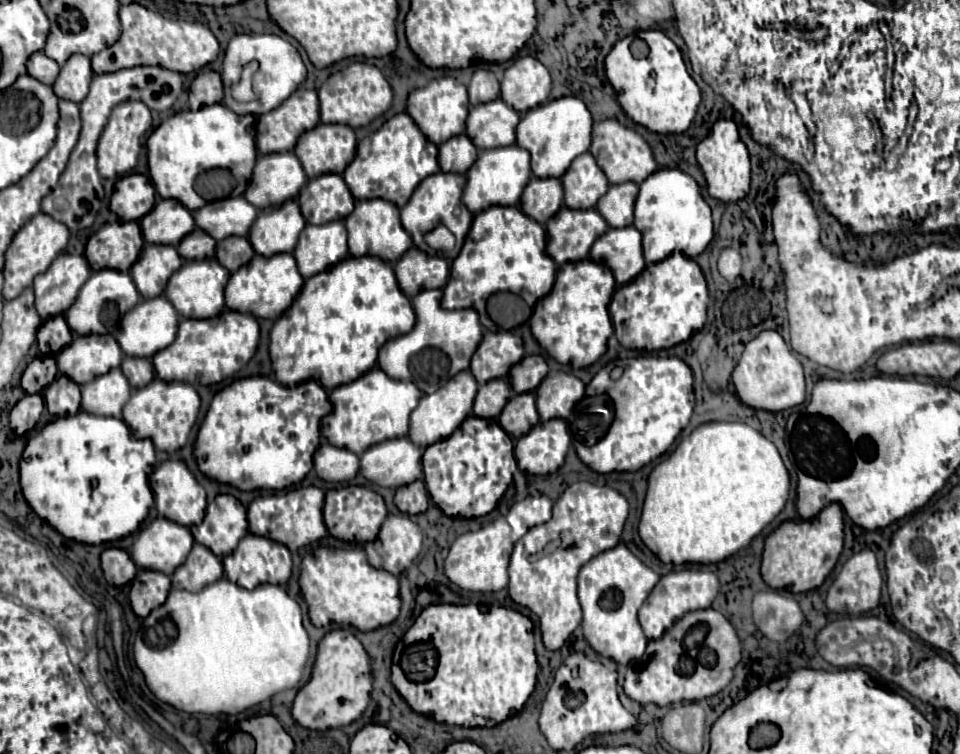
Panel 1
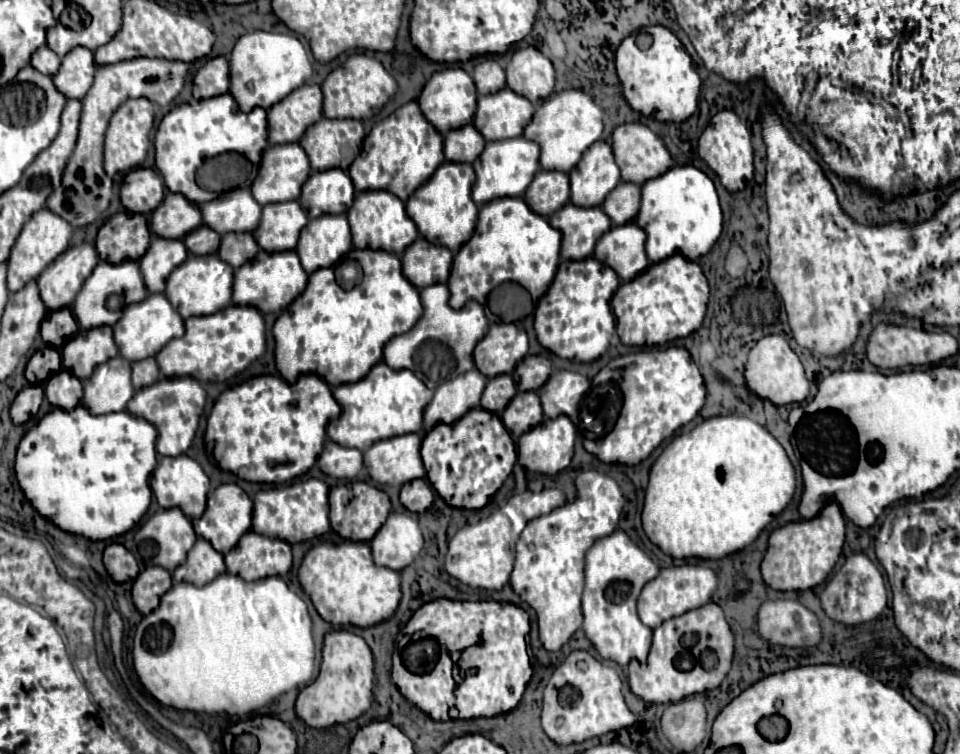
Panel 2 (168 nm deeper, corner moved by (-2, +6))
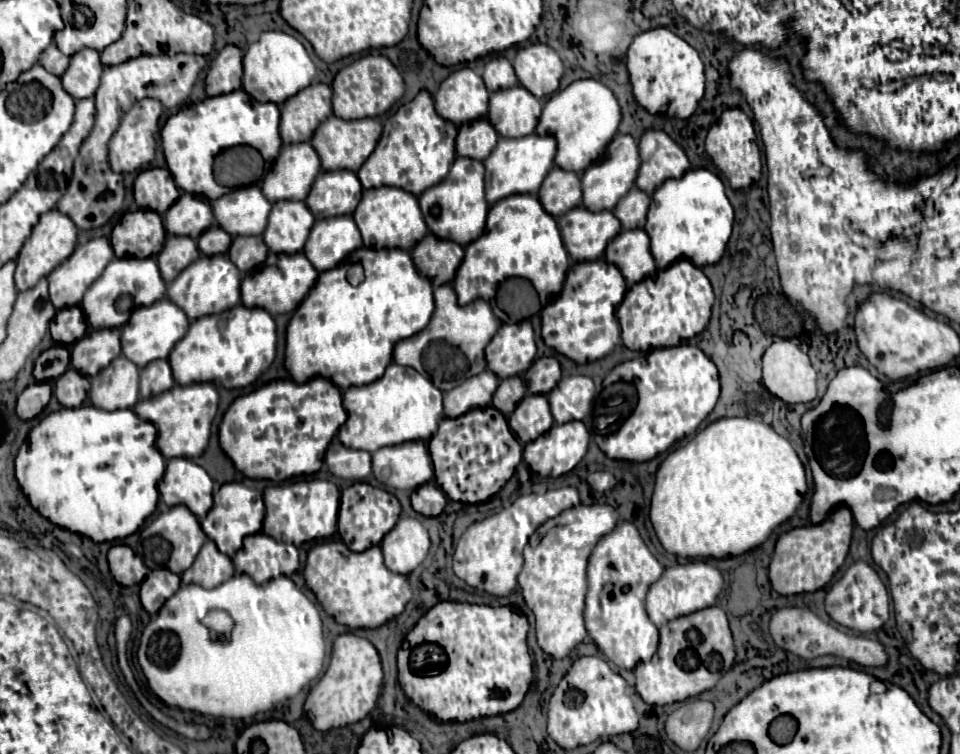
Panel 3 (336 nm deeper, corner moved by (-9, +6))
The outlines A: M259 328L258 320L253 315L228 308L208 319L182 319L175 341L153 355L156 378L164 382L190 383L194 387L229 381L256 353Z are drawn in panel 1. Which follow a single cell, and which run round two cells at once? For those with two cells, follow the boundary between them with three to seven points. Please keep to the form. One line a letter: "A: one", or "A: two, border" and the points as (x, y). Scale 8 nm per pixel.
A: one

